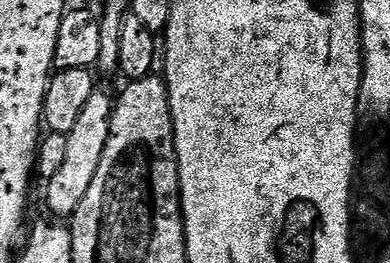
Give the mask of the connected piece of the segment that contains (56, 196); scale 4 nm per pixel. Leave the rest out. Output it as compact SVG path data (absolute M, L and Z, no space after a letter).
M97 92L86 100L86 108L82 108L82 116L78 116L74 128L69 132L66 144L66 161L58 176L47 179L48 206L53 210L55 217L60 220L71 219L72 213L82 204L82 196L86 196L90 184L94 180L94 172L98 172L98 164L102 160L102 152L106 148L106 140L110 136L110 120L114 105L113 95Z

